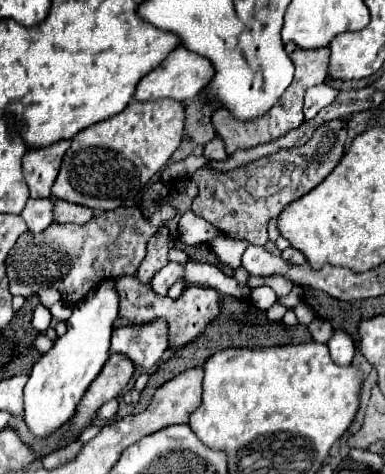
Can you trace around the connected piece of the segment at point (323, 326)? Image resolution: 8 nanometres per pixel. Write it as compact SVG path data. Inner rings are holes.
M319 319L319 329L309 329L309 331L317 343L327 343L333 337L333 327L325 319Z

